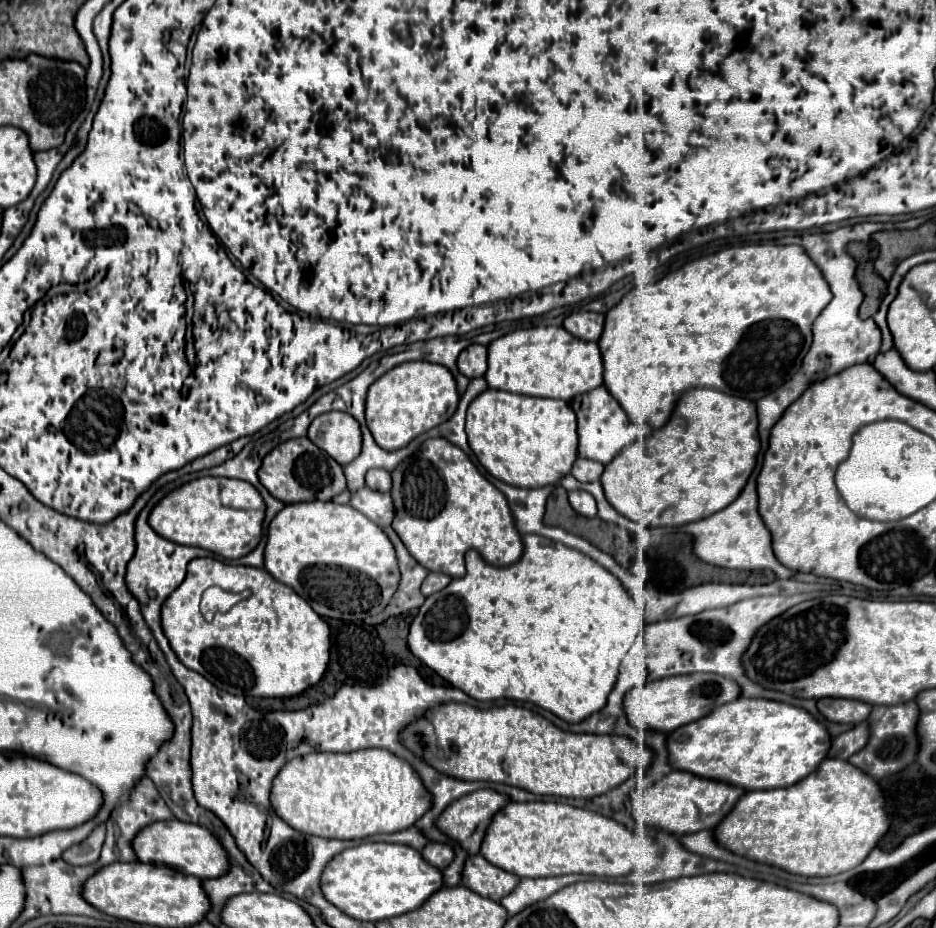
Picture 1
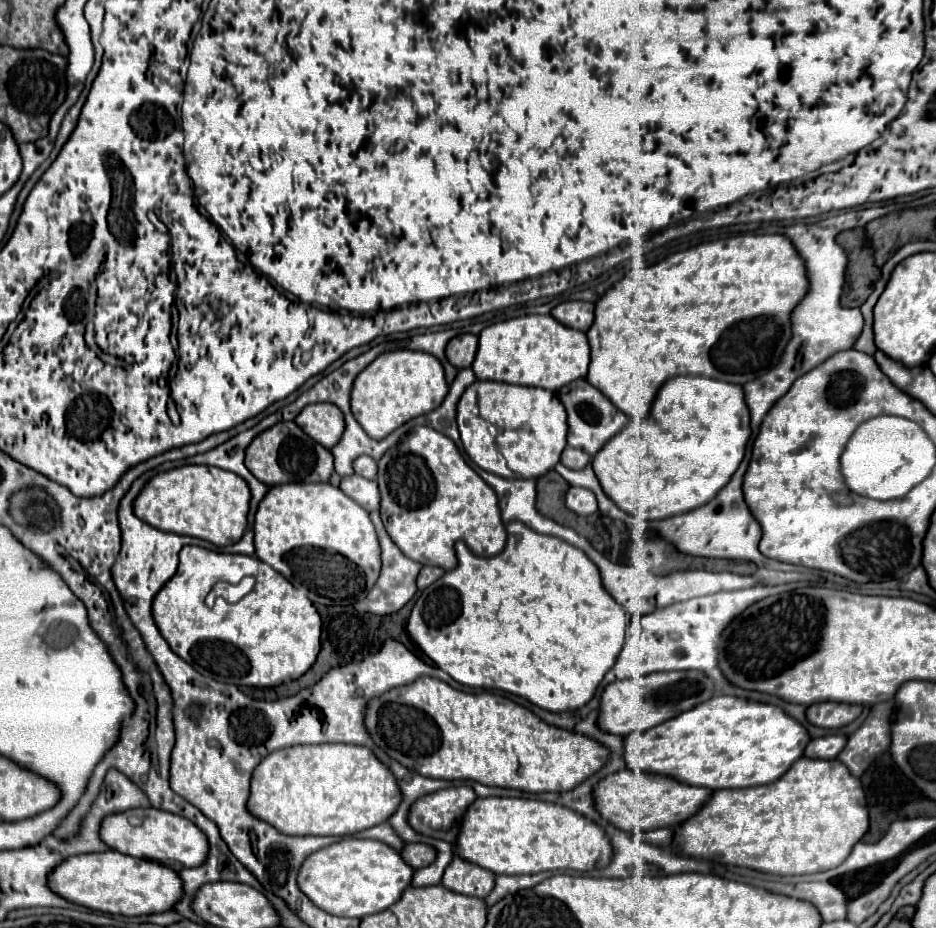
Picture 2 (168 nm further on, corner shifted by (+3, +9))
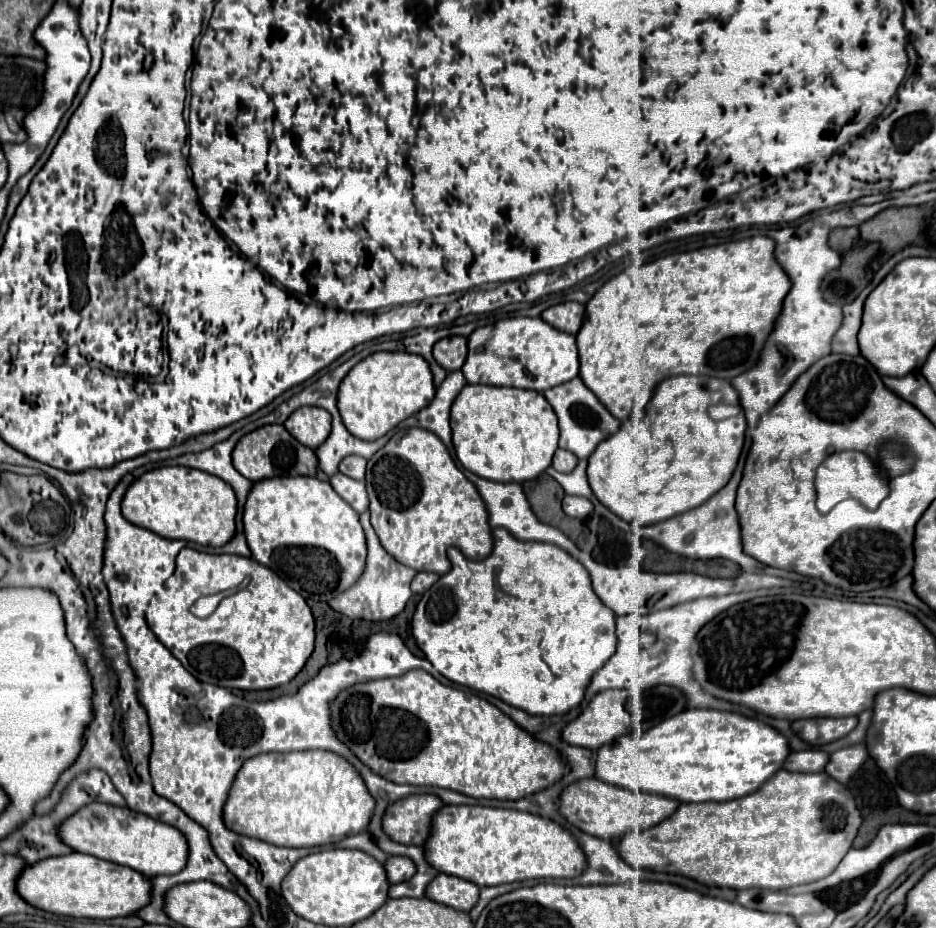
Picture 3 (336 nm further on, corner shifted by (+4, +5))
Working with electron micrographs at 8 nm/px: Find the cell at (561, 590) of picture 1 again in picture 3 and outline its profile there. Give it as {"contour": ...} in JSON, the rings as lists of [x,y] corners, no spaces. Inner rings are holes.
{"contour":[[[496,528],[496,546],[492,550],[492,554],[484,560],[468,560],[458,548],[450,548],[448,550],[448,558],[452,562],[452,570],[448,574],[444,574],[430,590],[426,590],[416,606],[414,618],[412,618],[412,636],[416,640],[416,644],[420,646],[420,650],[424,652],[424,656],[432,662],[432,666],[448,680],[460,684],[460,686],[468,686],[472,690],[496,696],[528,714],[538,714],[538,716],[552,716],[552,714],[566,714],[568,710],[572,710],[574,706],[578,706],[586,694],[586,686],[590,684],[590,678],[594,676],[594,672],[604,666],[614,650],[616,650],[616,616],[612,614],[612,610],[594,594],[592,586],[590,586],[590,576],[586,574],[586,568],[576,560],[570,558],[570,554],[566,554],[562,548],[554,546],[554,544],[546,544],[546,542],[518,542],[508,530]]]}

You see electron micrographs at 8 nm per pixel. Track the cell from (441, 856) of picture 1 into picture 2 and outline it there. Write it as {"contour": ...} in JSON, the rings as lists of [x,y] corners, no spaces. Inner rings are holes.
{"contour":[[[405,844],[401,850],[401,858],[417,870],[425,868],[435,860],[435,850],[431,850],[431,846],[427,844]]]}

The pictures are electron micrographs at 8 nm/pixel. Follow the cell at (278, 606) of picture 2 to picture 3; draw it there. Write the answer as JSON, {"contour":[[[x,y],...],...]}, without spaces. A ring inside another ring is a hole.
{"contour":[[[182,548],[172,580],[146,608],[146,622],[192,676],[226,688],[270,690],[286,684],[314,652],[314,616],[306,600],[270,568],[234,554],[206,554]],[[244,576],[252,578],[248,588],[224,598],[210,618],[190,614],[190,606],[200,596],[236,588]]]}

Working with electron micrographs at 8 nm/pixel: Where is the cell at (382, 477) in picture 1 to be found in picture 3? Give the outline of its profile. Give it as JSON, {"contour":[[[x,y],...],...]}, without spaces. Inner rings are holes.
{"contour":[[[346,456],[340,464],[340,472],[354,478],[354,480],[364,480],[366,476],[366,460],[362,456]]]}

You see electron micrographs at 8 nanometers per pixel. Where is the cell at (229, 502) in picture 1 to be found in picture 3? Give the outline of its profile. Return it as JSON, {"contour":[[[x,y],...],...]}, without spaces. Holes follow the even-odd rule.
{"contour":[[[164,466],[150,470],[142,474],[126,492],[122,500],[122,514],[128,522],[138,524],[146,530],[156,532],[164,538],[178,538],[178,540],[190,540],[204,546],[224,546],[236,530],[236,510],[238,500],[234,498],[232,486],[226,486],[222,478],[214,478],[212,474],[206,474],[202,470],[190,470],[186,466]]]}

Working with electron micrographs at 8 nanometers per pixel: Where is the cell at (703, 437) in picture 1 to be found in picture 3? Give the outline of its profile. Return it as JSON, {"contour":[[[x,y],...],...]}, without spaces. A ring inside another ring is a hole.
{"contour":[[[672,376],[672,378],[666,378],[662,380],[656,390],[654,390],[654,396],[652,400],[648,402],[648,408],[646,408],[646,416],[636,415],[636,411],[630,415],[628,420],[624,420],[620,426],[620,430],[616,434],[612,434],[610,438],[606,438],[596,450],[594,454],[590,456],[588,460],[588,482],[590,482],[590,488],[592,492],[596,494],[596,498],[606,506],[610,508],[616,516],[620,516],[622,520],[628,520],[632,522],[634,526],[648,526],[648,524],[656,524],[656,522],[662,522],[666,518],[672,518],[672,516],[678,516],[682,512],[688,512],[700,504],[704,504],[710,496],[714,496],[720,488],[724,488],[728,484],[728,480],[732,478],[732,472],[738,464],[738,458],[740,458],[740,452],[742,452],[742,446],[744,446],[744,432],[746,432],[746,418],[744,410],[740,405],[738,392],[734,390],[734,386],[726,380],[720,380],[720,378],[710,378],[710,376]]]}

